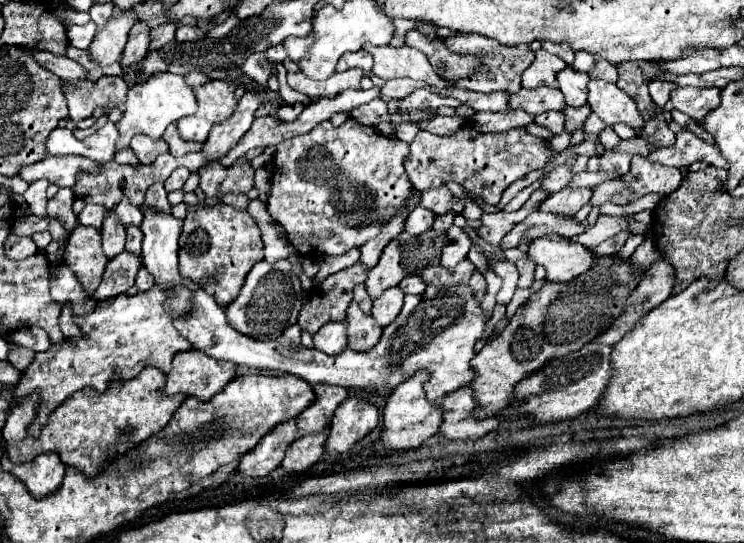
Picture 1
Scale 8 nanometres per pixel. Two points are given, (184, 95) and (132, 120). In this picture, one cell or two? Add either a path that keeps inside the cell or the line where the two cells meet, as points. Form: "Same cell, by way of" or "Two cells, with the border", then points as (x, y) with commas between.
Same cell, by way of (153, 111)

